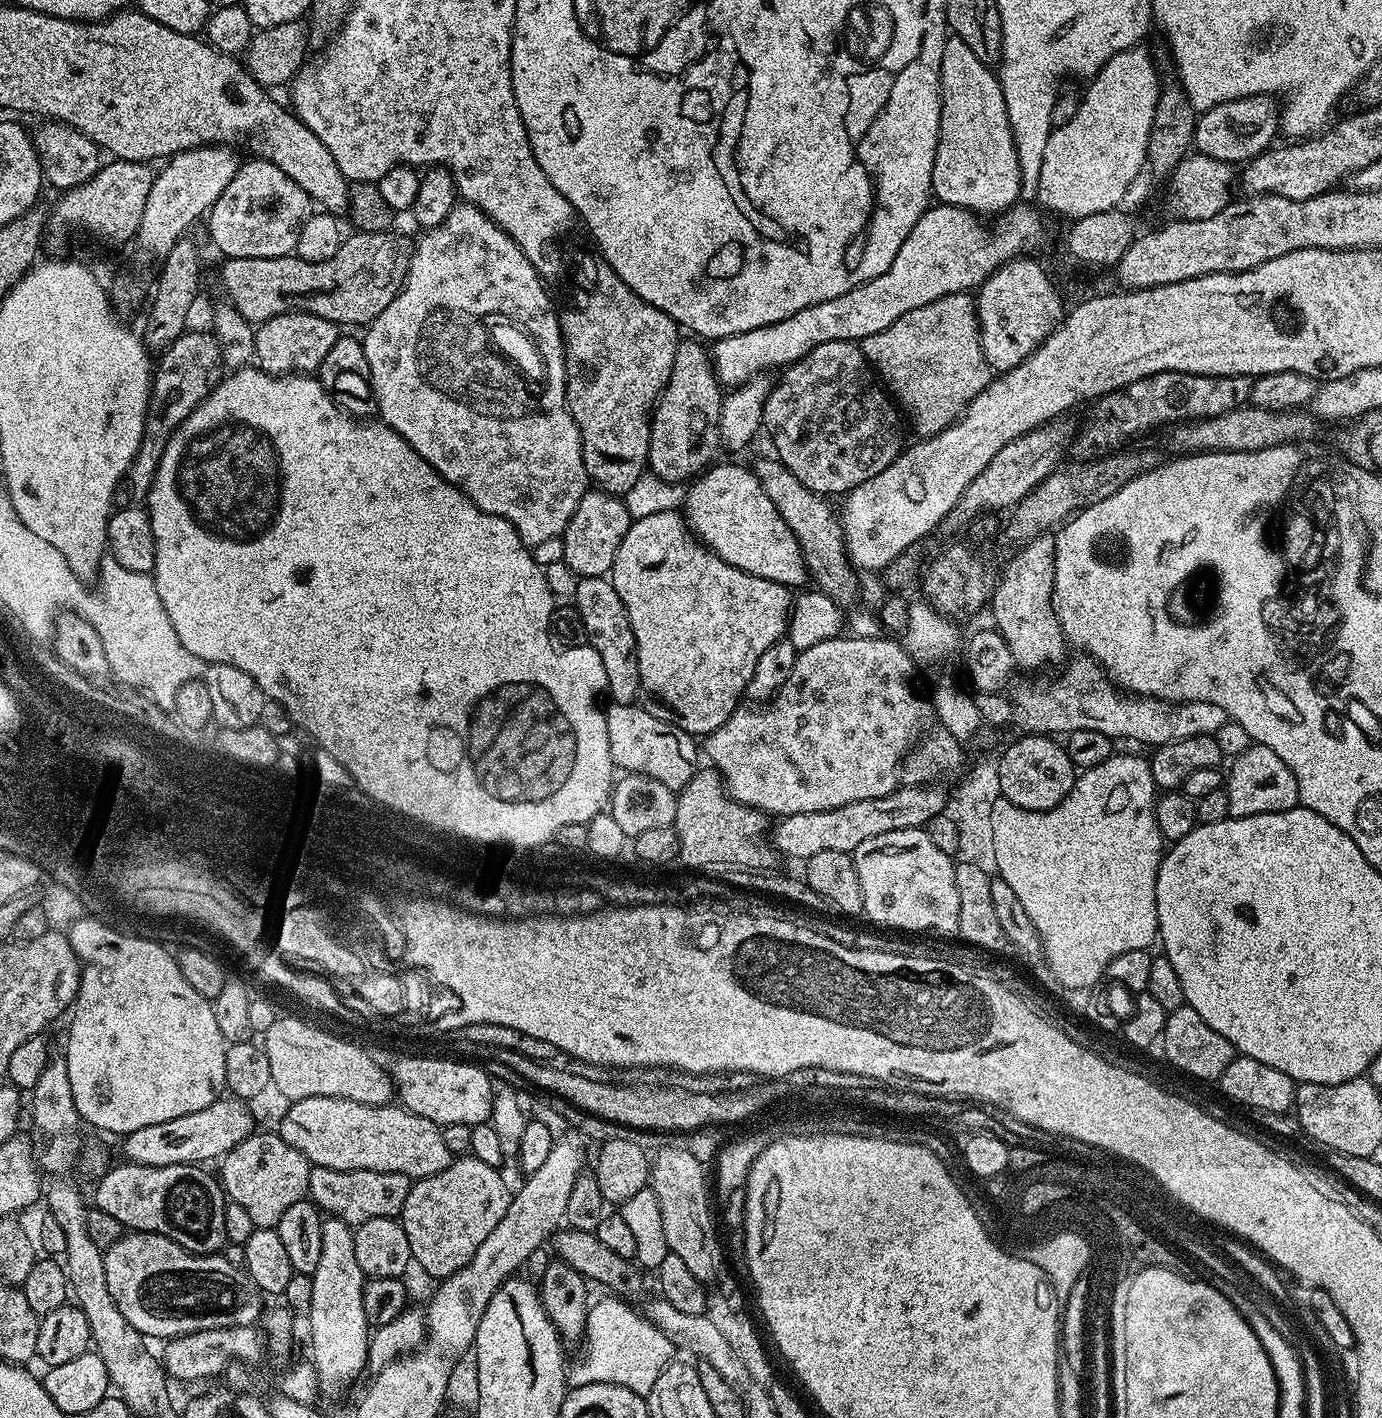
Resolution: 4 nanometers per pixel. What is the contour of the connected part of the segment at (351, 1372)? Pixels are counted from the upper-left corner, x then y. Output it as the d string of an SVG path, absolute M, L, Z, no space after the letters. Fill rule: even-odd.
M337 1216L322 1219L322 1259L312 1278L314 1298L310 1302L308 1336L312 1339L310 1363L316 1371L319 1387L328 1392L340 1392L368 1362L370 1325L362 1310L362 1290L365 1275L354 1254L353 1229Z

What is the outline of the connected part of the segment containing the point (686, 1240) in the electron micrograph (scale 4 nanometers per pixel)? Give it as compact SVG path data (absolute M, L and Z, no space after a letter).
M664 1148L650 1164L650 1187L658 1198L662 1210L662 1230L666 1233L668 1250L678 1254L682 1263L708 1286L716 1279L725 1263L720 1253L720 1240L716 1237L716 1220L712 1217L714 1196L710 1191L710 1180L704 1177L700 1160L688 1148Z

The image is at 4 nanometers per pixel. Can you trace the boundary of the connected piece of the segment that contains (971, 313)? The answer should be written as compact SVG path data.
M955 292L926 306L918 306L918 310L902 314L902 318L898 318L898 322L886 330L878 330L878 334L870 334L865 340L859 341L859 346L875 375L888 383L887 391L902 409L907 423L908 420L912 423L913 430L917 432L915 435L920 438L936 436L957 423L970 401L982 394L994 376L993 369L984 361L984 351L980 345L980 319L976 316L975 299L968 292Z

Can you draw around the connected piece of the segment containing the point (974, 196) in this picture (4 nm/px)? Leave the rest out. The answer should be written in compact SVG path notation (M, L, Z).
M949 35L942 46L940 137L932 171L932 194L941 204L953 204L984 218L1003 214L1020 200L1018 154L997 73L978 62L978 54L954 35Z

